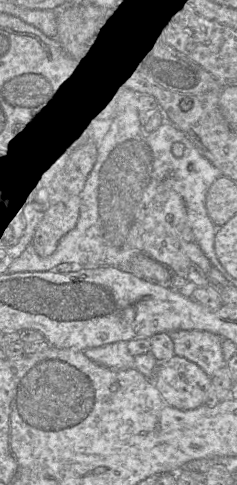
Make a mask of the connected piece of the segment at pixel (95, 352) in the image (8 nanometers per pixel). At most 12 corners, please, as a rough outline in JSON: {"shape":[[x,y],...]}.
{"shape":[[125,341],[88,348],[91,361],[113,370],[135,368]]}

